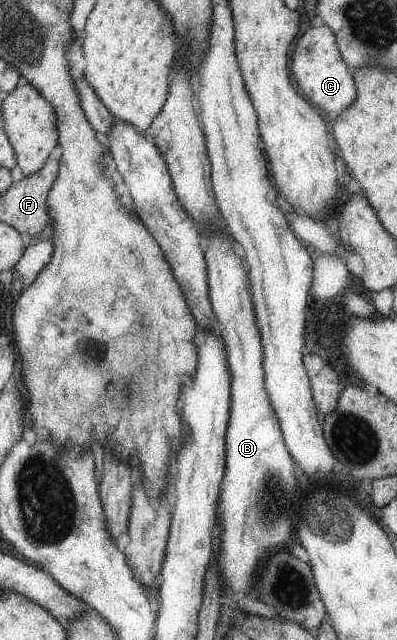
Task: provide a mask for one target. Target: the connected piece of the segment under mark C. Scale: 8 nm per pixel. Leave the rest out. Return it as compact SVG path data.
M325 24L307 29L295 43L295 59L291 59L291 73L295 75L295 81L299 83L303 95L306 95L315 107L322 108L327 113L341 114L355 101L355 83L351 69L338 47L335 31Z

